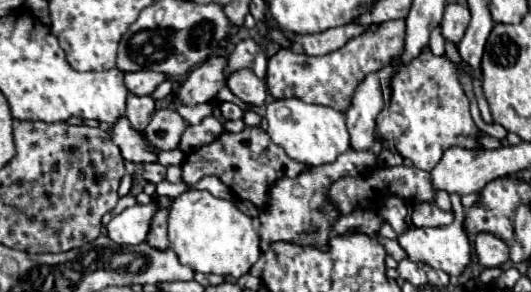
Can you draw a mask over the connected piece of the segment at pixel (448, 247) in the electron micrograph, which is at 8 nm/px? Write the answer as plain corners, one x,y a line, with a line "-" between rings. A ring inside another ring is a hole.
451,194
450,200
452,210
454,211
454,220
449,226
439,226
439,228
411,228
405,234
397,236
399,244
405,248
407,258
413,262
425,262
431,264
433,268
439,268
447,272
449,276
461,276
473,262
473,248
467,238
464,222
464,208
461,203
461,197
457,194

